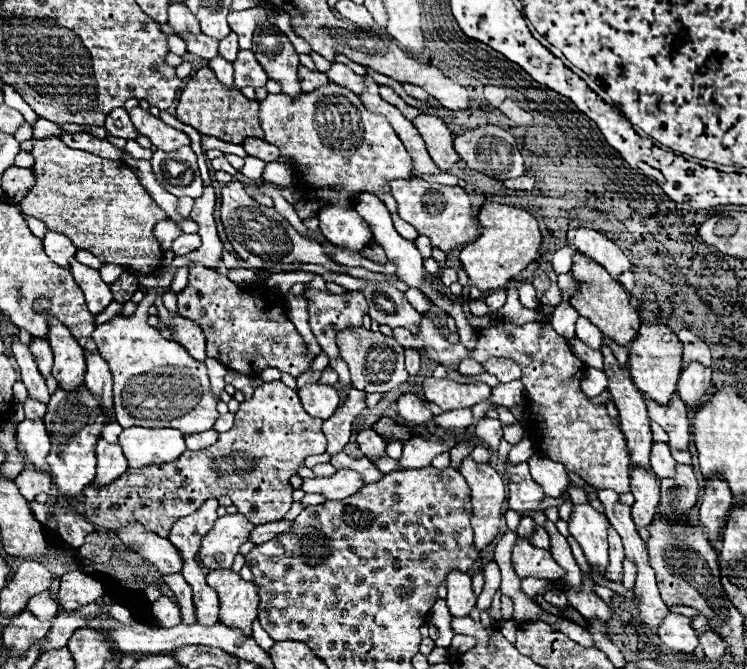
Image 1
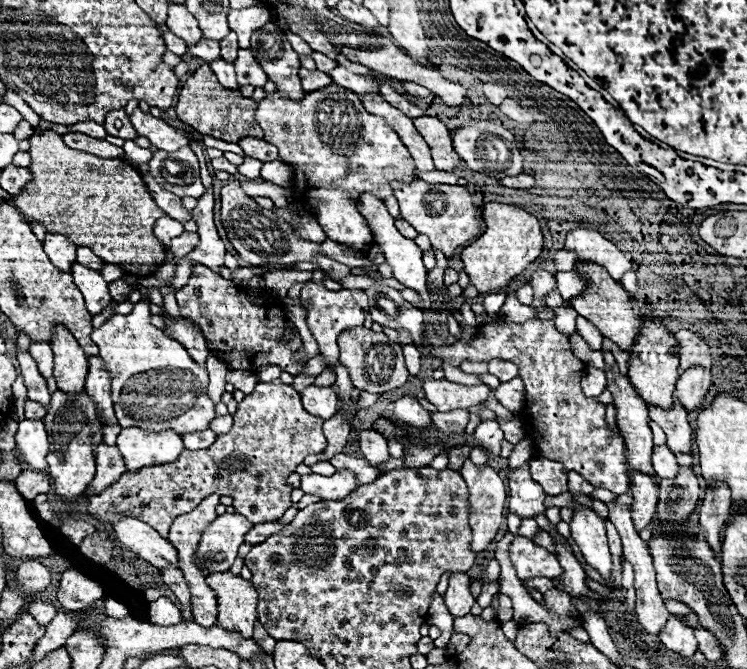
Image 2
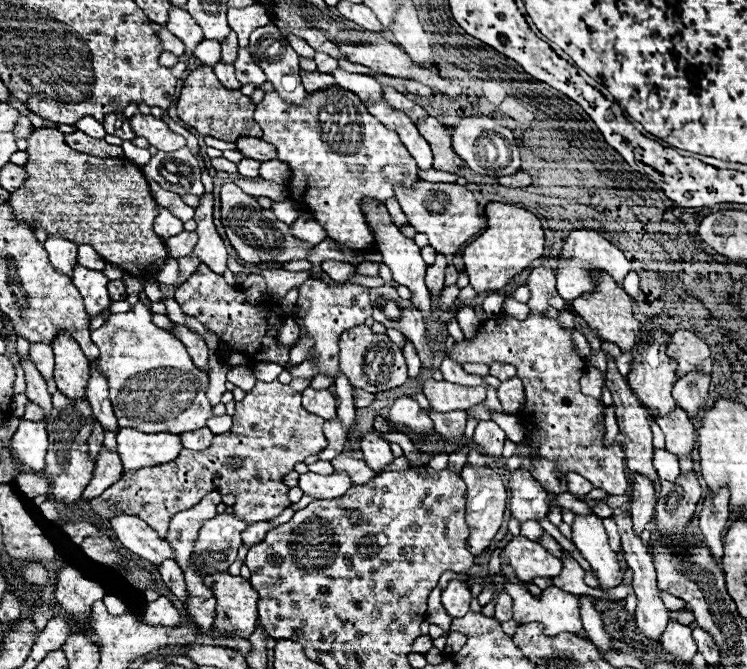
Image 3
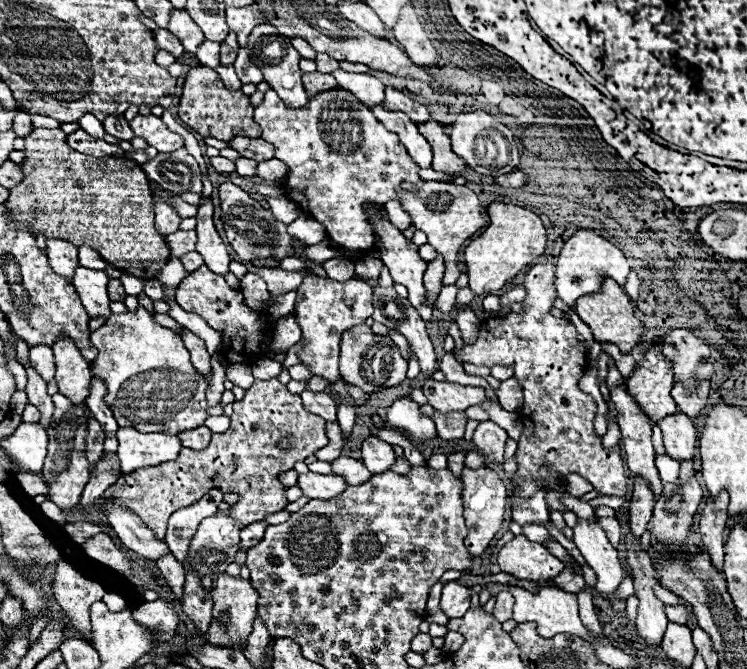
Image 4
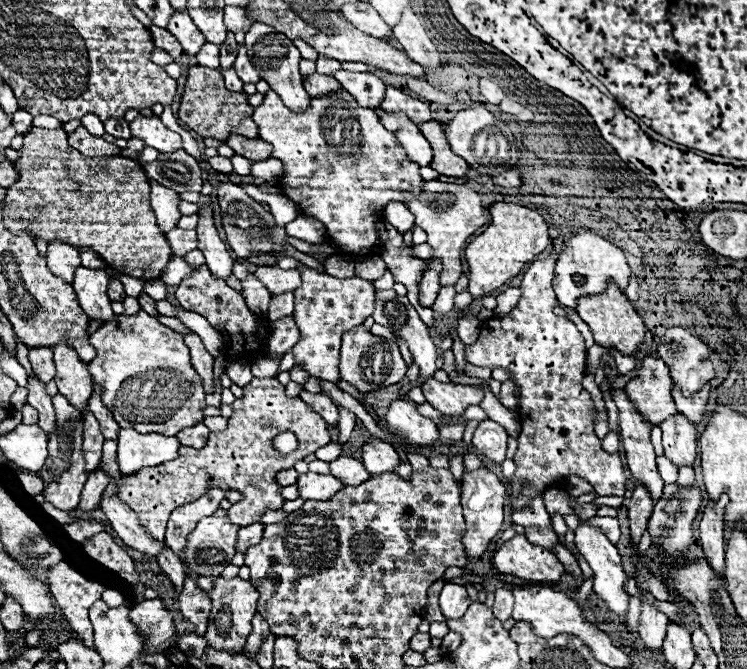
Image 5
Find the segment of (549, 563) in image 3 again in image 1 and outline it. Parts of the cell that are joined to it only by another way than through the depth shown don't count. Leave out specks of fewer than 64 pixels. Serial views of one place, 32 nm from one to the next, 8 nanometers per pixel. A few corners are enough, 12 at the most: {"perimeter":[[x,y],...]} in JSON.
{"perimeter":[[516,538],[512,564],[520,578],[560,580],[566,572],[544,548]]}

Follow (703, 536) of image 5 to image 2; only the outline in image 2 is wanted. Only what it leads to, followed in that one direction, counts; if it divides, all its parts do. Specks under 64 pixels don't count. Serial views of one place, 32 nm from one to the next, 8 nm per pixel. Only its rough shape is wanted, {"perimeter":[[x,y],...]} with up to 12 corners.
{"perimeter":[[708,488],[700,526],[716,558],[730,518],[728,488]]}

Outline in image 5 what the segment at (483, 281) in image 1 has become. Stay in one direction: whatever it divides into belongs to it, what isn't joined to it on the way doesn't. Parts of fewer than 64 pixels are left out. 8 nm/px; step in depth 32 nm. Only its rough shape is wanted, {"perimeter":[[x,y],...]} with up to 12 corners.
{"perimeter":[[490,206],[466,248],[468,292],[504,286],[550,244],[536,210]]}

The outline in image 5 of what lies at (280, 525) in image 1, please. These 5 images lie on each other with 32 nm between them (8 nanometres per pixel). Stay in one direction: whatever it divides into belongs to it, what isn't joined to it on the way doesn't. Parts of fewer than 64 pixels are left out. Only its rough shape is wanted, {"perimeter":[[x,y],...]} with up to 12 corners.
{"perimeter":[[264,524],[240,528],[236,552],[258,544]]}

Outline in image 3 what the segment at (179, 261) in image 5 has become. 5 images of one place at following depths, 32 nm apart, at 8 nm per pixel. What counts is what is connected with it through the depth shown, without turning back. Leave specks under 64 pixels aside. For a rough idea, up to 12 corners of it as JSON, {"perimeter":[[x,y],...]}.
{"perimeter":[[168,258],[156,280],[176,286],[180,278],[178,260]]}

